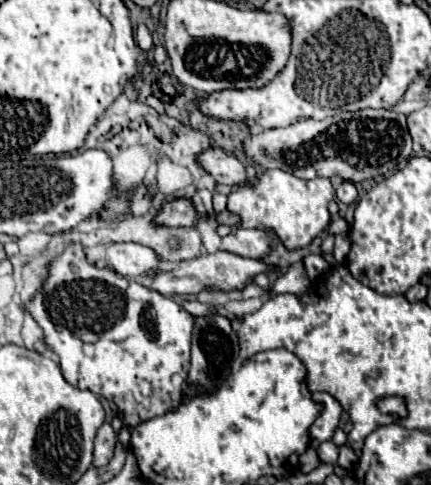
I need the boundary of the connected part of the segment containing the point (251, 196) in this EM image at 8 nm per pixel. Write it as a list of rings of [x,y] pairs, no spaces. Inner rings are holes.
[[[270,169],[264,171],[254,183],[246,181],[236,185],[226,203],[226,211],[240,217],[242,227],[256,227],[266,233],[276,233],[282,245],[290,251],[308,247],[330,223],[328,203],[334,199],[334,187],[330,179],[318,177],[312,181],[304,181],[294,177],[292,173]]]

